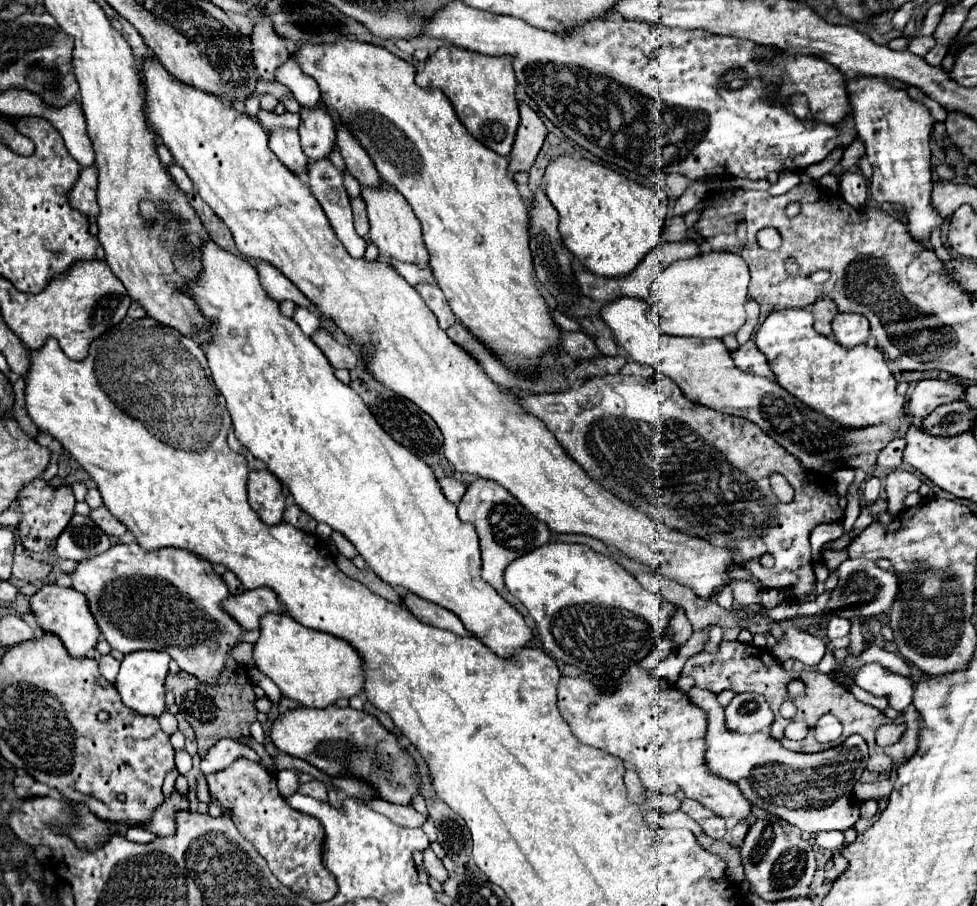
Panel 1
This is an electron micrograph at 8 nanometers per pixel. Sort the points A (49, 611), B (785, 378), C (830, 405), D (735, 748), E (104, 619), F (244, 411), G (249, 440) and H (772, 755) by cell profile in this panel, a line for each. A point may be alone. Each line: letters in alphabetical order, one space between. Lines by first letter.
A
B C
D H
E
F G

